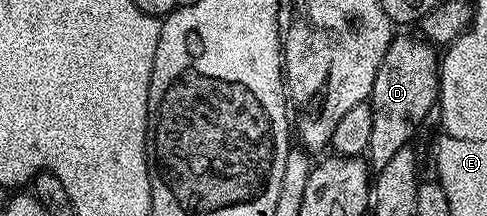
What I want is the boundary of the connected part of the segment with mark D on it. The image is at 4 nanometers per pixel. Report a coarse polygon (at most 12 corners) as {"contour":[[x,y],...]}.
{"contour":[[391,41],[371,96],[380,169],[439,103],[439,51]]}

